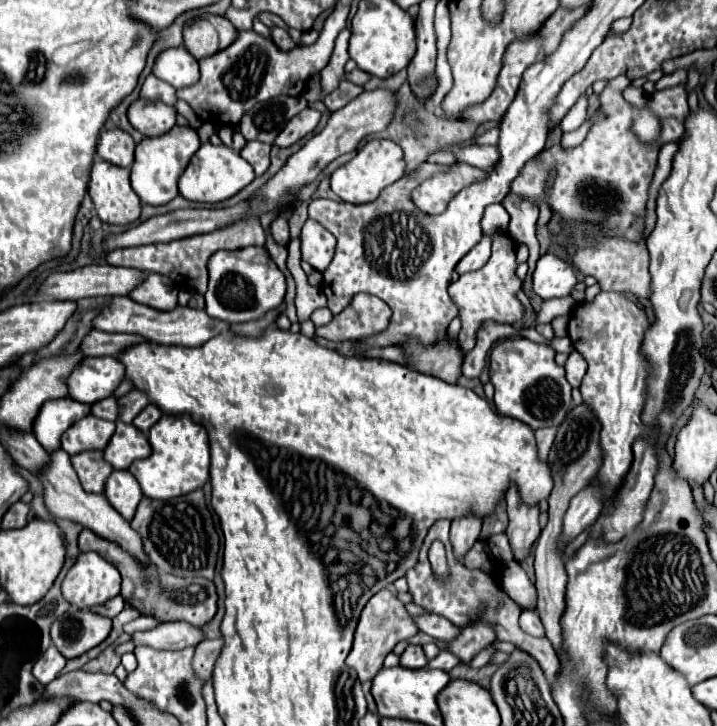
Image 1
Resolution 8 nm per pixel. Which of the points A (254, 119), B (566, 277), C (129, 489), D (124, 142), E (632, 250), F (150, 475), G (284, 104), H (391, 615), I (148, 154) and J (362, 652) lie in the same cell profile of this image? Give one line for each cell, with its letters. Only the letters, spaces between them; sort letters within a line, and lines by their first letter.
A G
B
C
D
E
F
H J
I

